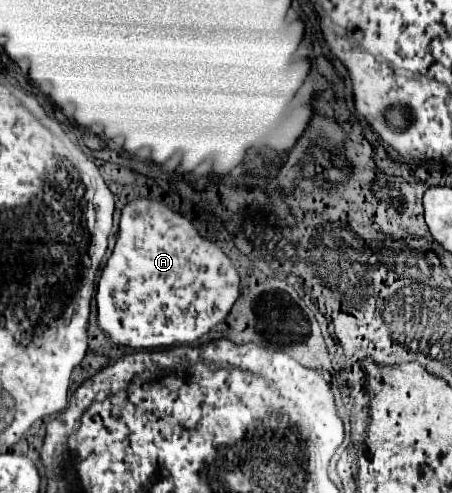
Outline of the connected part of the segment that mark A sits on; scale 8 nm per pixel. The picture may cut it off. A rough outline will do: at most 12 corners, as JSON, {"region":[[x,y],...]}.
{"region":[[166,204],[122,206],[96,290],[118,348],[196,344],[240,294]]}

